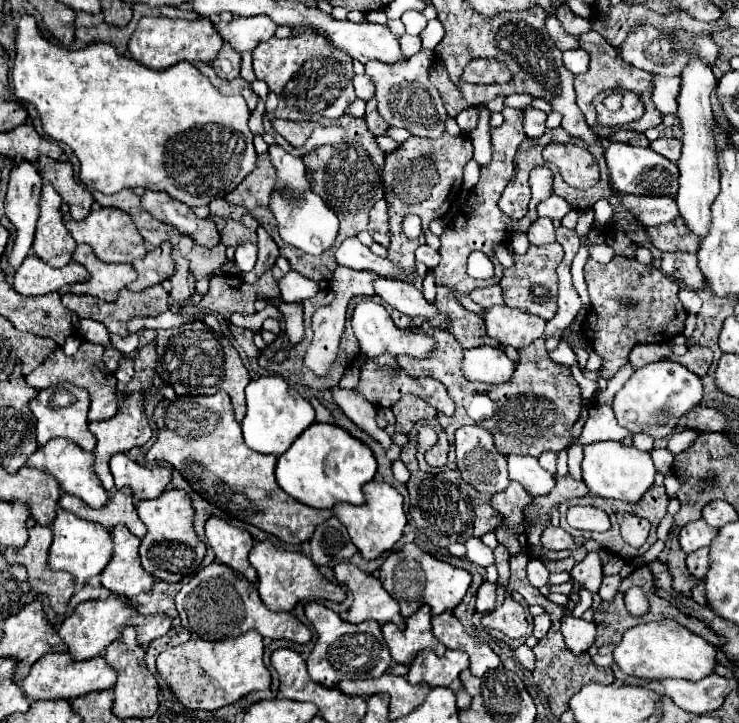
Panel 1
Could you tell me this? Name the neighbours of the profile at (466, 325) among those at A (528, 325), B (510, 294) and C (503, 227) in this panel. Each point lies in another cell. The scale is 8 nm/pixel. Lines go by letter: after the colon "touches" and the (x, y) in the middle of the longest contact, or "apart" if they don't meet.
A: touches (486, 331)
B: apart
C: touches (446, 285)

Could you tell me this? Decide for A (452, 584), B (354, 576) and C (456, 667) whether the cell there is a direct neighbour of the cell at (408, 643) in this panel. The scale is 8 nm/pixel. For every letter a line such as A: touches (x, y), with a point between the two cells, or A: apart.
A: touches (420, 607)
B: touches (395, 624)
C: touches (429, 649)

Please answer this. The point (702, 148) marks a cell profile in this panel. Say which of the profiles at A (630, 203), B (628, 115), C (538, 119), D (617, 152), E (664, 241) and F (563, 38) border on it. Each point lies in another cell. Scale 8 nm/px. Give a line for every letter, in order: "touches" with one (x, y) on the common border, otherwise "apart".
A: touches (677, 206)
B: apart
C: apart
D: touches (678, 179)
E: touches (689, 228)
F: apart

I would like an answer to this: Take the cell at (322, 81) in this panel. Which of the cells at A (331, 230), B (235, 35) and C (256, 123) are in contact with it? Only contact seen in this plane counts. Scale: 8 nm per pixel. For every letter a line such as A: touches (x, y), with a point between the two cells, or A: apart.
A: touches (283, 148)
B: touches (261, 42)
C: touches (263, 122)

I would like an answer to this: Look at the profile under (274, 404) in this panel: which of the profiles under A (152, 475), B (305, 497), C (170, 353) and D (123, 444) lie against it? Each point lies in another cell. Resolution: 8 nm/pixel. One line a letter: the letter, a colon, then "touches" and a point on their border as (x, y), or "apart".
A: apart
B: touches (297, 438)
C: touches (245, 401)
D: apart

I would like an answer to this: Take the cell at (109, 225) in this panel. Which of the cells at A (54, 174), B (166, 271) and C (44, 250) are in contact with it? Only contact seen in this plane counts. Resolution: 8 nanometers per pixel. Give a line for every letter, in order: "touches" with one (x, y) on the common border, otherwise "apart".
A: touches (71, 214)
B: touches (140, 257)
C: touches (65, 225)

